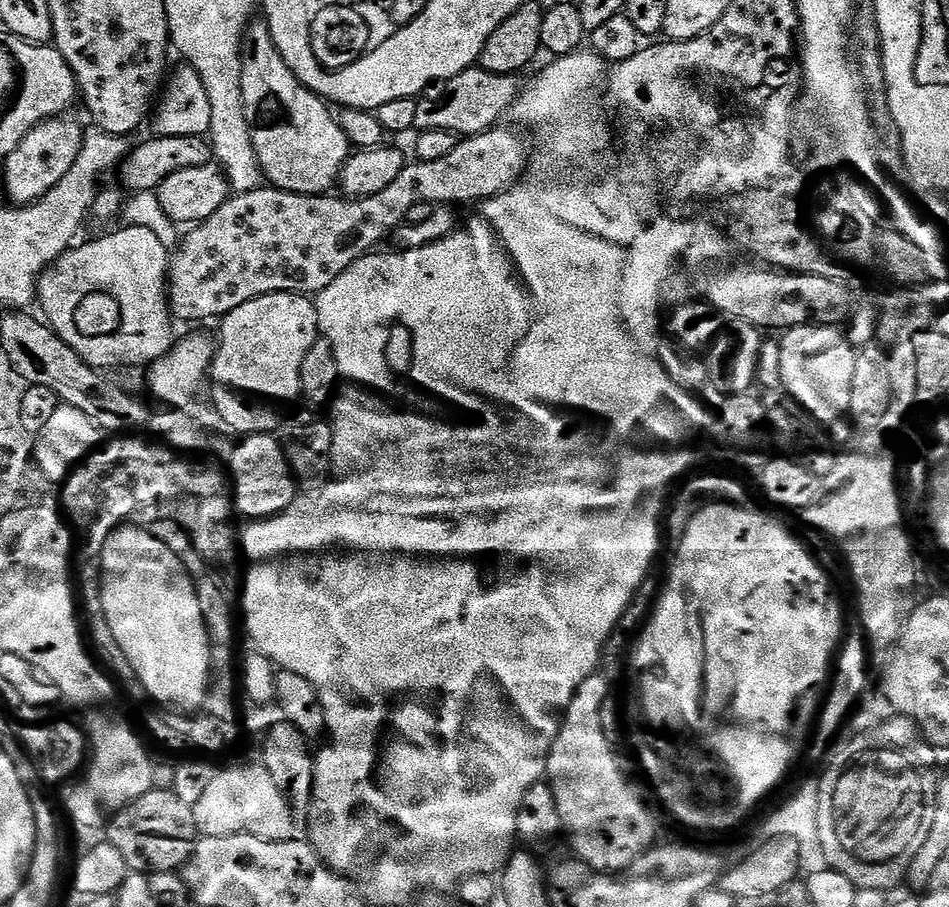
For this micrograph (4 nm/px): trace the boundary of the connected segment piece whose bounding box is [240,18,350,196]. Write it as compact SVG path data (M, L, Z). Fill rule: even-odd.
M256 18L244 30L244 42L240 49L242 70L242 106L246 122L250 126L250 142L254 142L254 154L258 154L263 179L271 187L299 196L328 194L337 187L340 172L350 155L350 143L333 109L305 86L303 79L282 58L278 46L274 46L268 25Z

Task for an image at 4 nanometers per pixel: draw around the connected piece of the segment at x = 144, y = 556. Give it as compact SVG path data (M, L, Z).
M121 526L111 532L108 541L98 553L100 569L100 601L106 622L114 630L114 639L126 654L137 680L157 700L160 706L179 710L185 714L199 708L208 693L210 666L210 646L208 631L202 618L202 606L198 606L196 587L192 585L188 571L180 559L158 538L148 533L144 526Z

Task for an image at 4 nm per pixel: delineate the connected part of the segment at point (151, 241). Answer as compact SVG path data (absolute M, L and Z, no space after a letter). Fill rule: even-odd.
M127 226L121 229L121 232L100 236L89 244L77 243L49 264L36 282L38 308L40 304L48 327L97 370L116 368L119 364L128 368L135 364L151 365L152 361L168 353L174 343L174 317L168 307L166 287L170 252L148 229Z

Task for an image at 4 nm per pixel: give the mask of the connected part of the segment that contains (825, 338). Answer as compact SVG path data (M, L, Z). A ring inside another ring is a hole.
M807 324L787 329L779 339L782 388L821 424L829 424L847 415L851 383L854 382L855 347L839 327Z

